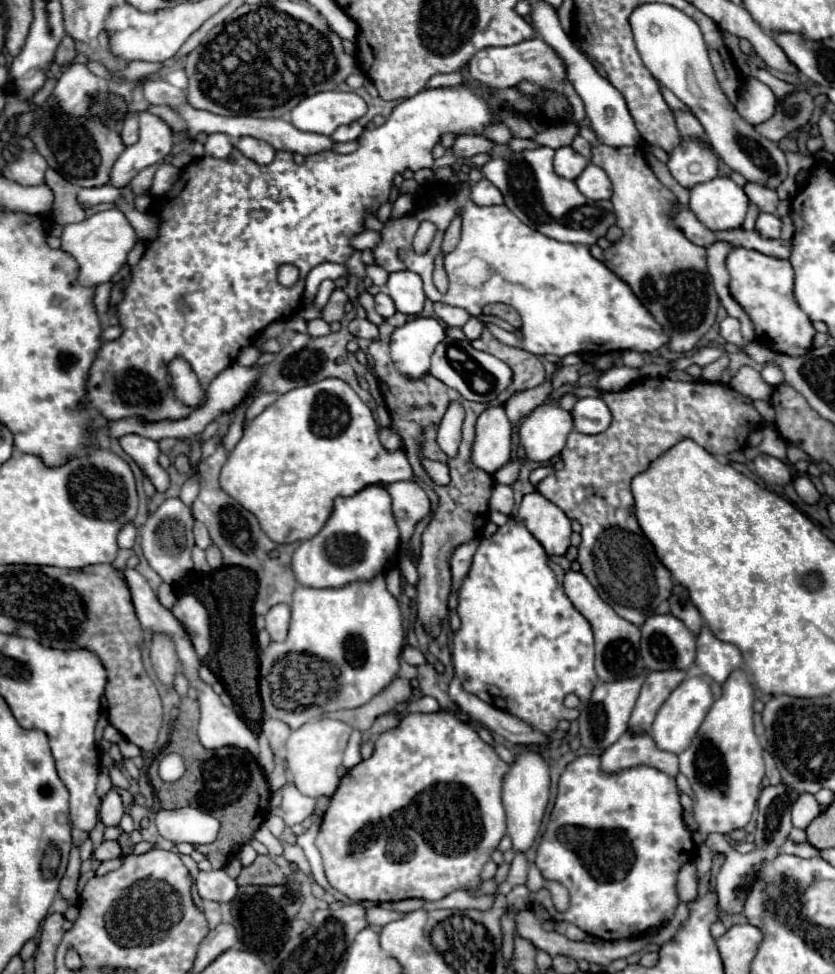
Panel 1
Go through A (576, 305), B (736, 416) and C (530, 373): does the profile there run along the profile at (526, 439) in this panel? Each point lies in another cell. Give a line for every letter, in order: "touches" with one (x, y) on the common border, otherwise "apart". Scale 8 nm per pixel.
A: apart
B: touches (565, 442)
C: apart

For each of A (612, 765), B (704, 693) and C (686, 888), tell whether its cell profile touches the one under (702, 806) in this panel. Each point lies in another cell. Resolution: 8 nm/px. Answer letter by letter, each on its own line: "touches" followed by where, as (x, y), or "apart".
A: touches (678, 763)
B: touches (697, 730)
C: apart

